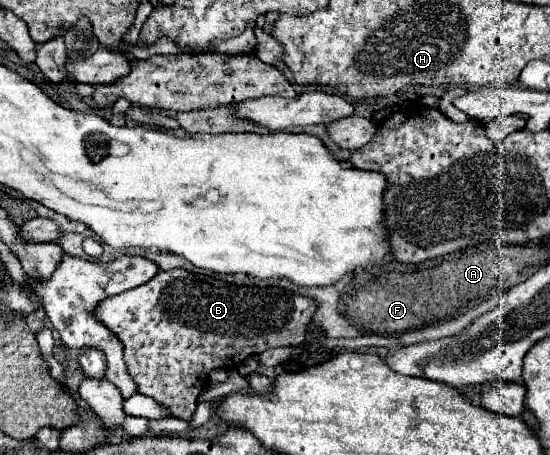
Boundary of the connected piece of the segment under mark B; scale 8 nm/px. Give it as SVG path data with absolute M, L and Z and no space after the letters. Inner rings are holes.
M187 270L159 272L147 284L135 290L109 296L93 308L93 316L107 326L125 348L125 362L129 374L137 382L141 394L155 398L171 410L171 416L191 420L197 408L197 398L209 382L209 372L217 368L237 368L245 358L273 348L293 348L303 344L307 326L315 314L317 304L311 298L289 294L281 288L235 286L219 278L191 274Z

